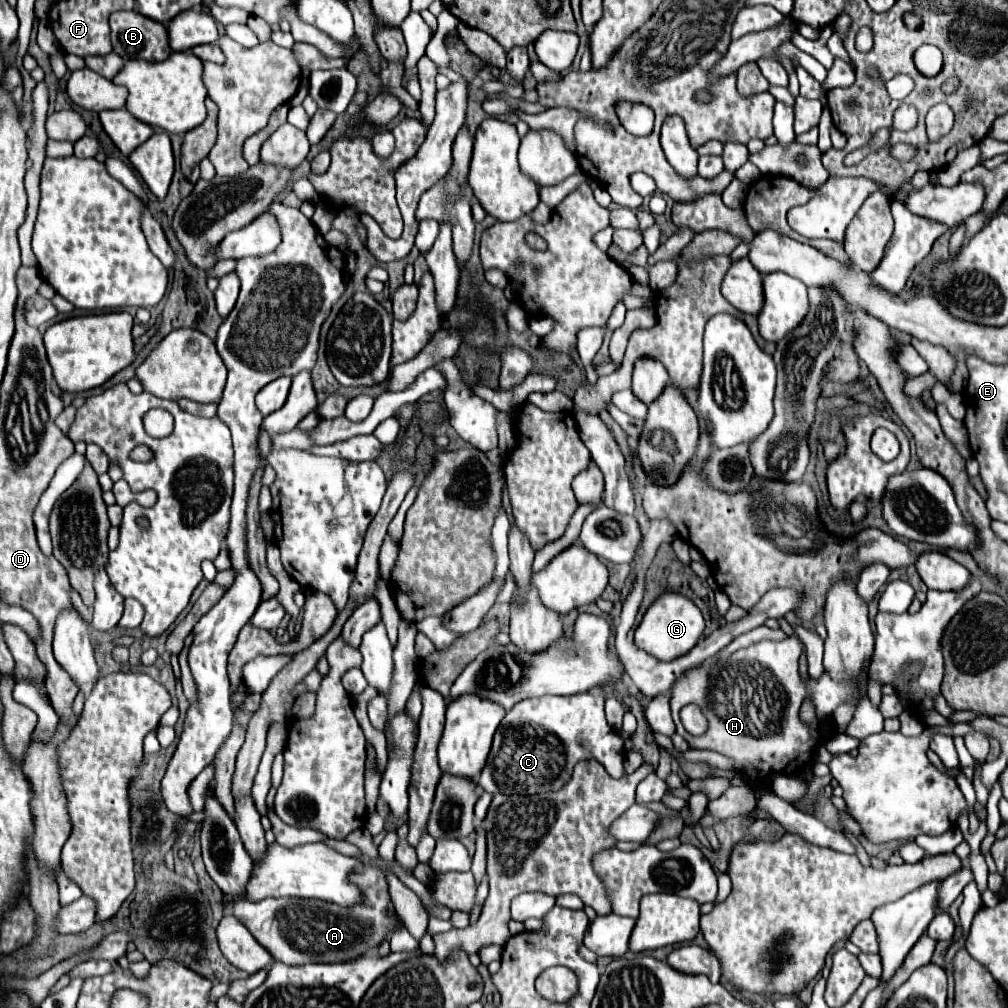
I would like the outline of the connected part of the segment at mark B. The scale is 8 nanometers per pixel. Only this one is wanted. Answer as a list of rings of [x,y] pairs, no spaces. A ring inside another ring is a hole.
[[[135,10],[115,12],[109,18],[113,52],[123,60],[143,58],[149,62],[161,62],[169,58],[169,36],[167,28]]]

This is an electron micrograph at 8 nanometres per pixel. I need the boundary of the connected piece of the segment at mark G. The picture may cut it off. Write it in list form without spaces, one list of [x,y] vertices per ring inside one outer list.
[[[663,592],[645,612],[641,624],[635,630],[635,644],[657,660],[673,660],[687,654],[699,640],[705,628],[701,610],[687,596],[679,592]]]

